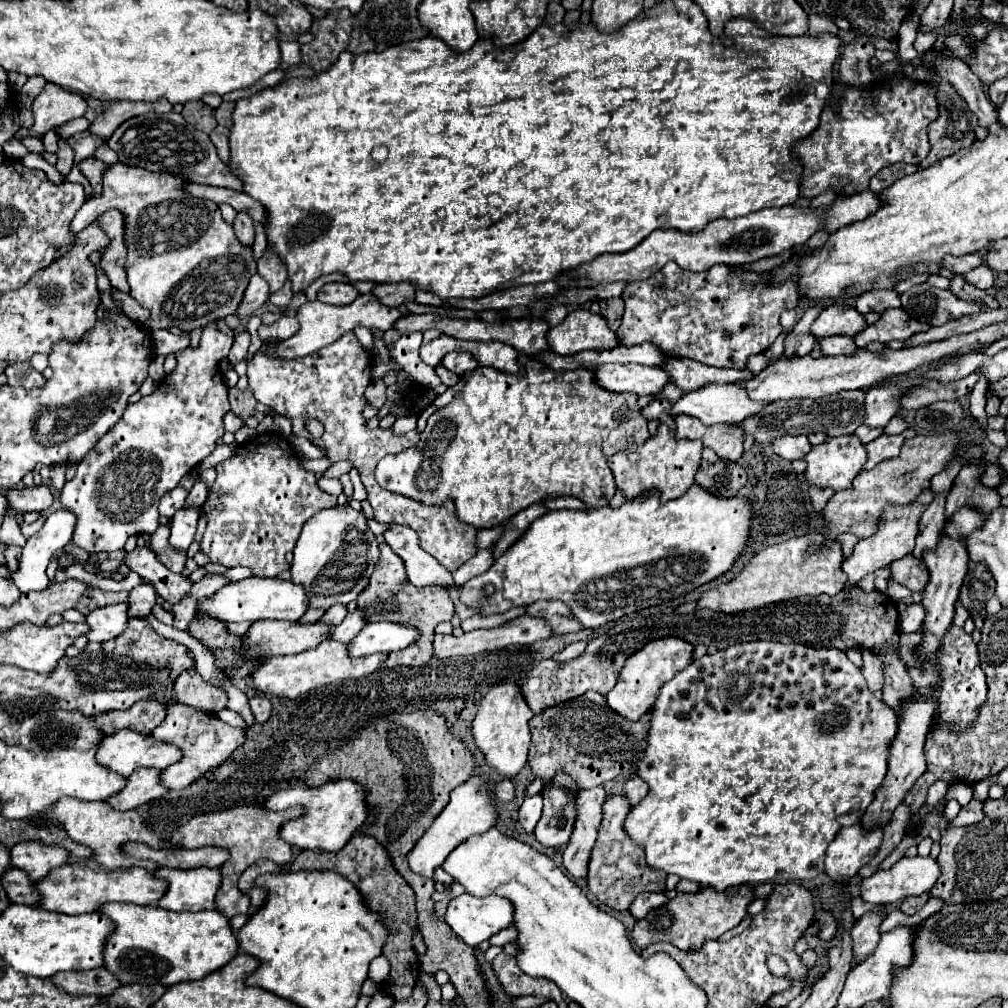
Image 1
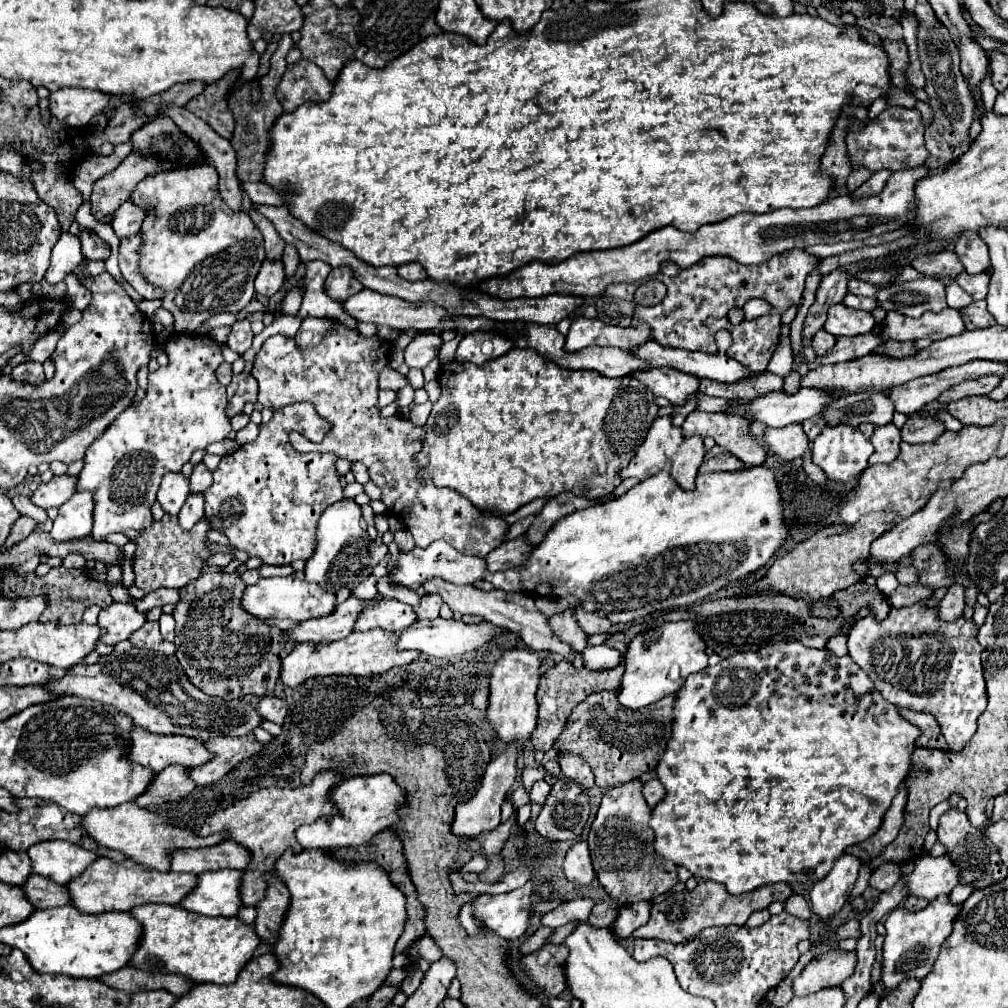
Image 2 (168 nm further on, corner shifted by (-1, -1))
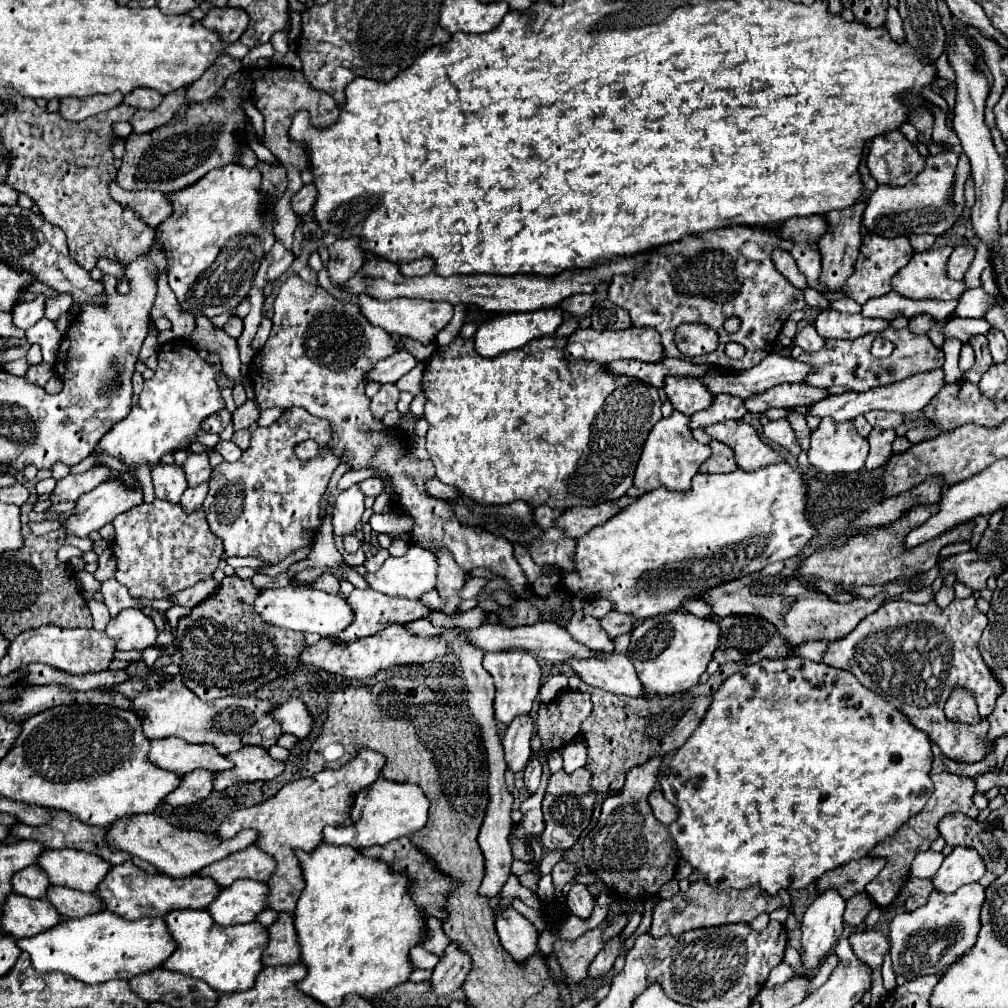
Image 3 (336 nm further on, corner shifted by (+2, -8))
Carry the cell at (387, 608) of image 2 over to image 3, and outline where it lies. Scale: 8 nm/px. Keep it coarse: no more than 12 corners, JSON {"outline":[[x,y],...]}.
{"outline":[[428,619],[404,625],[408,633],[418,637],[434,637],[434,627]]}

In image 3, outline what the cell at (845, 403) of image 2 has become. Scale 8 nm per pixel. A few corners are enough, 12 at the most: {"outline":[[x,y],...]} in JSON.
{"outline":[[868,411],[866,421],[878,429],[894,429],[900,413]]}

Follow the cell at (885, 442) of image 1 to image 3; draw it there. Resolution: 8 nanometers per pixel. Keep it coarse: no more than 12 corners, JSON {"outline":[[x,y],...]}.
{"outline":[[872,429],[866,469],[886,465],[896,439],[894,429]]}

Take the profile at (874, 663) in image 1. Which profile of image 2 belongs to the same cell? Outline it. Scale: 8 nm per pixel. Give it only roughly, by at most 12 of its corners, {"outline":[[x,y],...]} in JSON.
{"outline":[[917,602],[847,650],[885,700],[933,714],[951,752],[987,706],[977,632]]}

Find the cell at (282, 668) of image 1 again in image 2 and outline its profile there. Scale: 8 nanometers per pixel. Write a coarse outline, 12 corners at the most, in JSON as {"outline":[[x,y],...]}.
{"outline":[[387,630],[303,642],[283,660],[289,688],[307,678],[371,676],[413,662]]}

